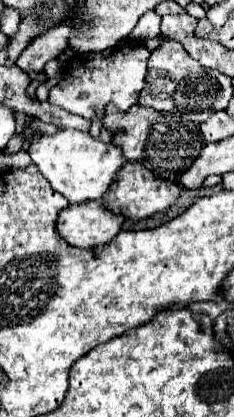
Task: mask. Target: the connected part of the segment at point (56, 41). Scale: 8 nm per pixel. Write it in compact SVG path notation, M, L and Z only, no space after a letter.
M66 20L62 24L56 24L54 28L48 28L30 42L30 46L16 60L16 64L28 74L38 74L40 70L44 70L44 64L48 60L58 58L58 54L66 50L68 36L70 36L70 22Z

